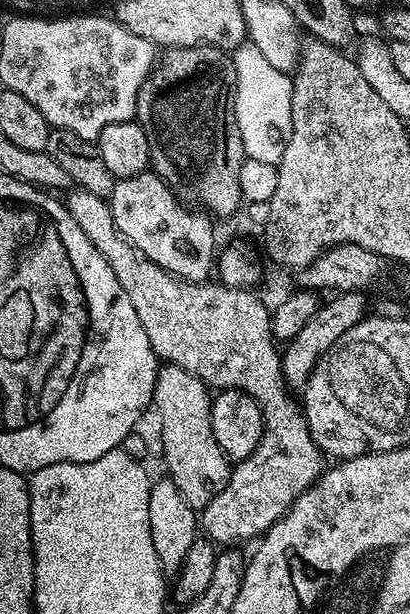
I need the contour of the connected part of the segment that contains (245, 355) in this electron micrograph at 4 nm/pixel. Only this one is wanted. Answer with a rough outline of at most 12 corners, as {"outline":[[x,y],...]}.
{"outline":[[67,190],[161,362],[240,389],[264,434],[198,525],[267,533],[320,476],[272,314],[249,288],[146,259],[105,198]]}

